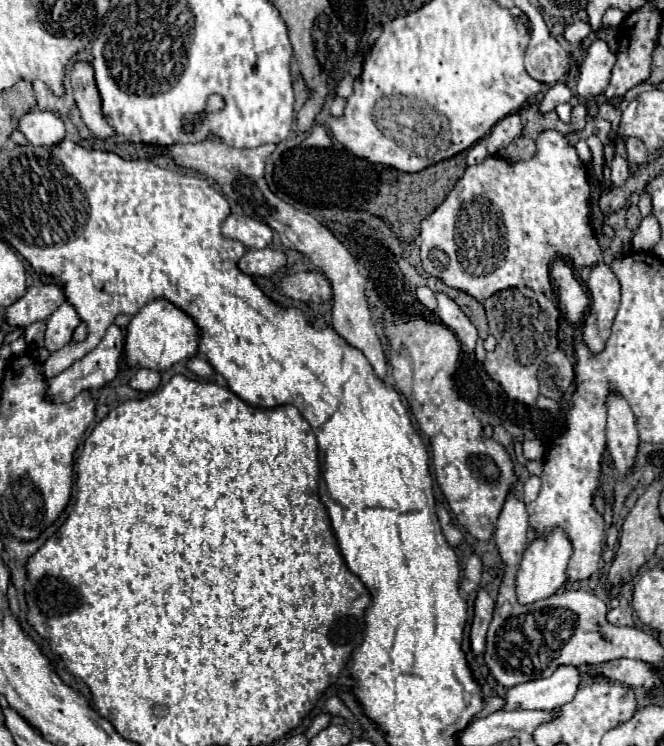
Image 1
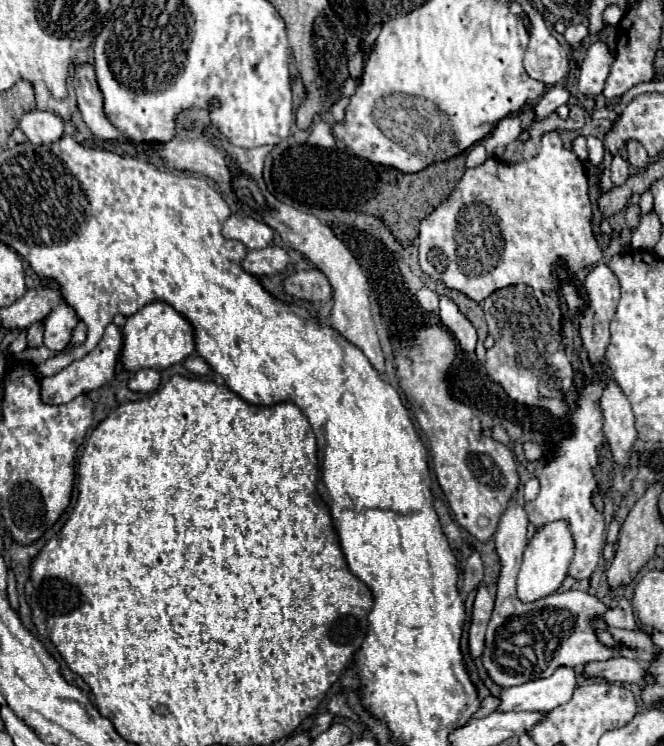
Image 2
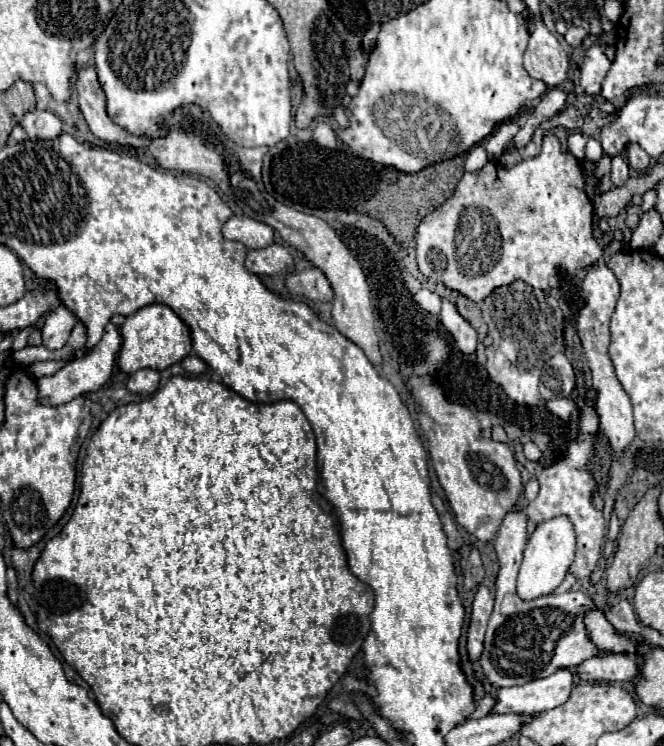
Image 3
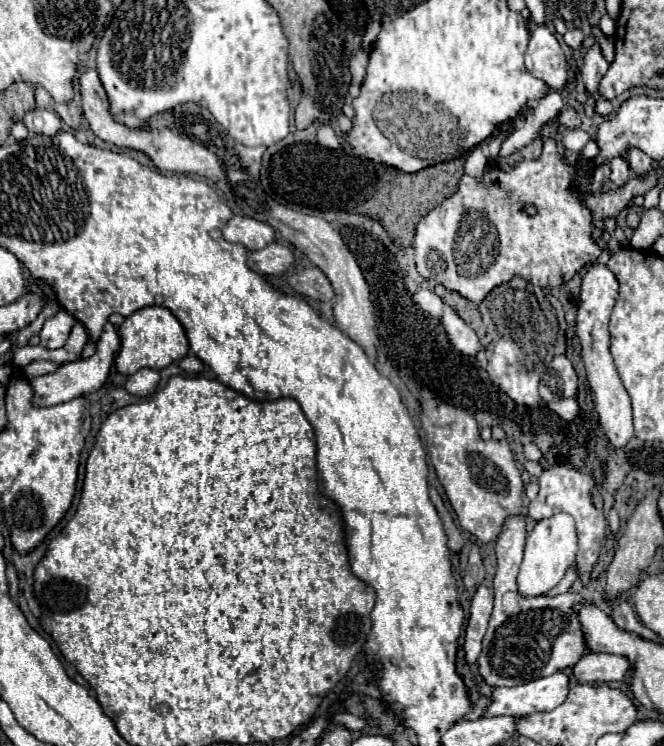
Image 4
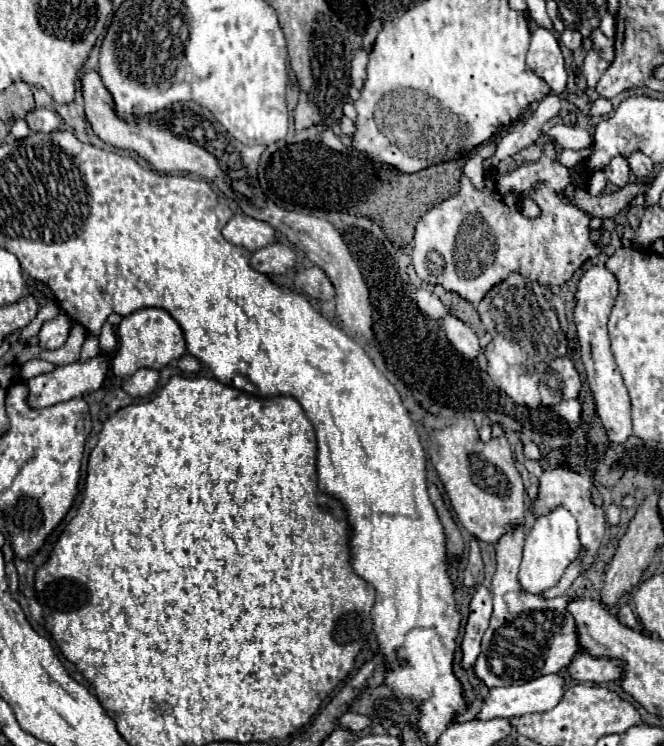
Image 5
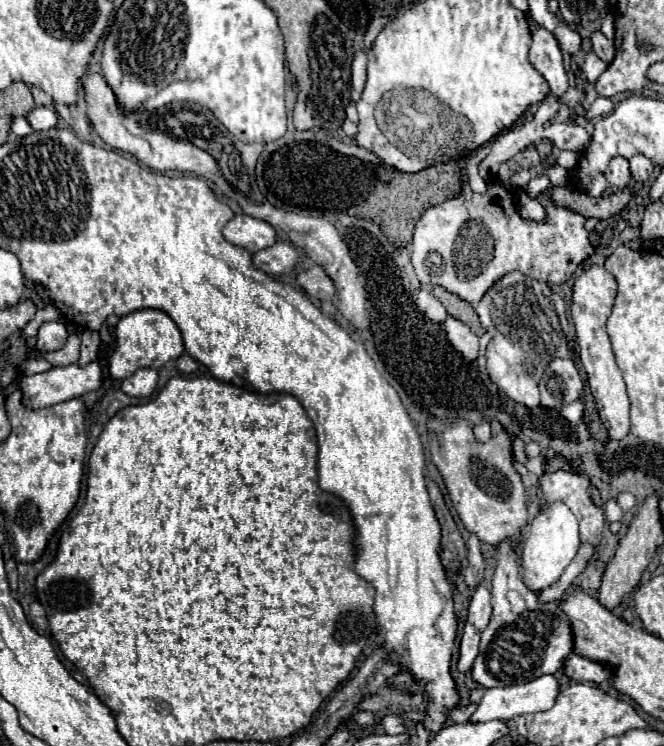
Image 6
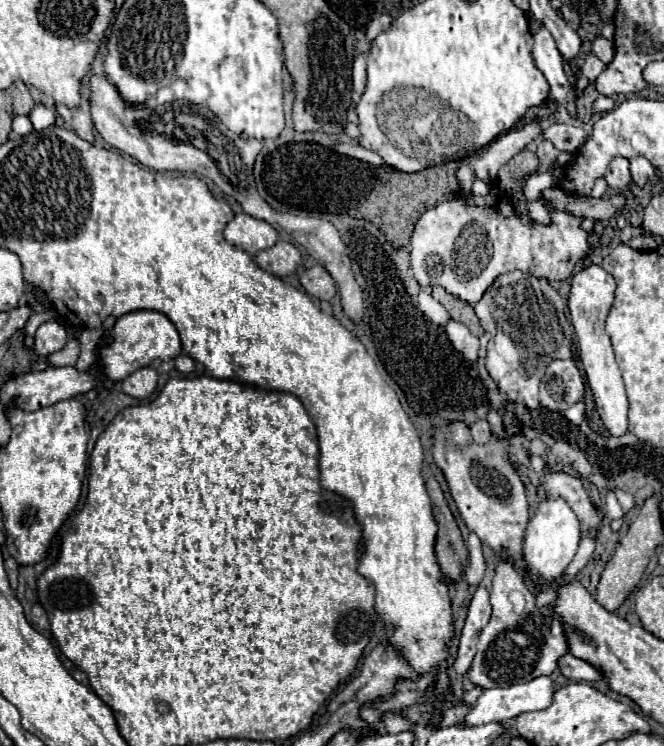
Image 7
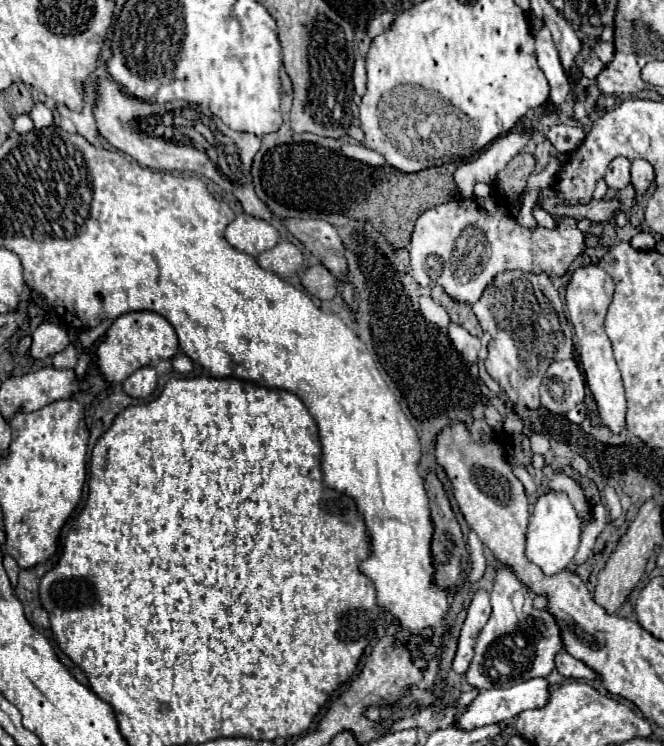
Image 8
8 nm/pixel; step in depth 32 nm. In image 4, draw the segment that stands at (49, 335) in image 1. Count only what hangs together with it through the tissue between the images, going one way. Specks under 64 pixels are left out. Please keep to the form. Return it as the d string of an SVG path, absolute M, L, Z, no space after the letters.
M60 308L52 318L48 318L44 322L44 326L40 330L40 338L42 338L40 344L44 348L50 348L50 350L62 348L66 344L68 336L70 336L70 330L72 330L74 322L76 322L74 316L68 310Z

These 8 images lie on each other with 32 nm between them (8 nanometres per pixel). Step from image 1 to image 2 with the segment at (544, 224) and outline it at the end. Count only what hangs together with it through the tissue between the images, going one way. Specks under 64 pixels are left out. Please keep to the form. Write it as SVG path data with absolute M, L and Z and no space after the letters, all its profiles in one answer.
M546 132L532 160L504 164L502 160L488 158L482 166L468 168L452 194L420 222L418 258L424 274L442 280L448 288L460 290L476 302L514 284L526 284L544 294L554 292L558 284L552 270L558 264L566 264L578 272L602 260L602 250L592 232L592 204L582 162L574 150L564 146L558 132Z

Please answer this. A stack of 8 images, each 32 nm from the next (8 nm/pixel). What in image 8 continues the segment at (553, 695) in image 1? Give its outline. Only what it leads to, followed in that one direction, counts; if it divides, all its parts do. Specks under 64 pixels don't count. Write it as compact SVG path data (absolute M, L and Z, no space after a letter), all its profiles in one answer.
M532 678L528 682L510 686L510 688L492 688L492 690L484 690L478 694L478 698L468 706L468 710L456 718L456 726L470 730L470 728L480 728L486 724L498 724L502 720L514 718L524 710L532 710L532 708L544 708L544 704L548 704L548 696L550 696L550 682L546 678Z

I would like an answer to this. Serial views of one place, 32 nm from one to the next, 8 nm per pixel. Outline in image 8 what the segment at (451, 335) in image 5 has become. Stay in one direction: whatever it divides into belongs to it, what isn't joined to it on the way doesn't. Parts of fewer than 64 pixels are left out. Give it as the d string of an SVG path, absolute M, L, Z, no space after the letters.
M450 322L448 326L448 338L452 340L454 348L462 354L466 364L476 364L478 360L478 350L480 350L480 340L472 336L464 326Z

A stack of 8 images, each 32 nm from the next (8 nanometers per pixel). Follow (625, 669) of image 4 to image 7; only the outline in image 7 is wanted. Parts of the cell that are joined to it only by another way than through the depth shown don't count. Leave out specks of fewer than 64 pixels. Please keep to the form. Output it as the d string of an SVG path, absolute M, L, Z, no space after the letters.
M564 654L558 660L558 664L560 664L562 674L566 678L570 678L570 680L576 680L576 682L580 682L580 680L600 682L600 680L604 680L604 672L600 672L600 668L596 668L594 664L588 664L586 660L580 660L580 658L572 656L572 654Z

